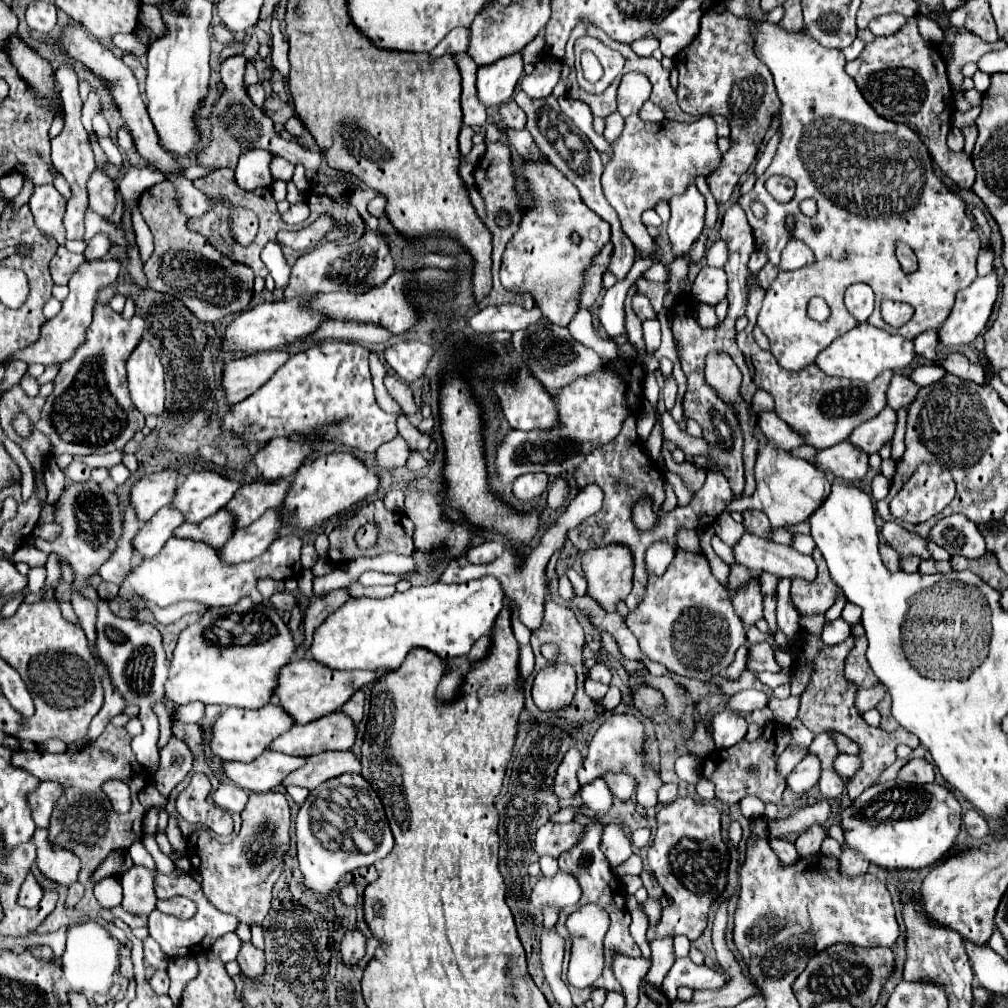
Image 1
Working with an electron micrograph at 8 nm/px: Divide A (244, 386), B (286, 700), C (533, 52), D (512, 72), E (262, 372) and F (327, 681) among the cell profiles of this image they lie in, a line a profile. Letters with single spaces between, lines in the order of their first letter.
A E
B F
C
D

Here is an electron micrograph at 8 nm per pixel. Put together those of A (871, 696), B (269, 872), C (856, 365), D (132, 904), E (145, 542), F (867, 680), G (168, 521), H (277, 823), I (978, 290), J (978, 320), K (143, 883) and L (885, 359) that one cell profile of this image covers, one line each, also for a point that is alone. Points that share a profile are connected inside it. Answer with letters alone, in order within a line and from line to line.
A
B H
C L
D K
E G
F
I J

